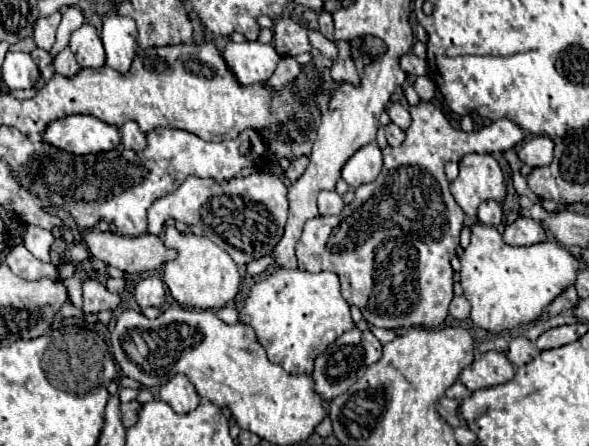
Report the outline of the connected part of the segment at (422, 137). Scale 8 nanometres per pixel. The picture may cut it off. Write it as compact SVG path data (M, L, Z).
M405 97L399 101L411 113L411 125L407 127L407 137L399 147L389 147L383 151L383 169L373 183L365 183L355 191L355 201L345 205L337 217L315 217L303 227L303 235L297 243L299 269L309 273L333 271L339 275L341 293L351 307L359 307L363 319L375 327L383 329L409 329L409 327L441 327L449 303L453 299L453 269L451 259L455 257L459 245L459 233L463 227L465 213L453 199L449 191L449 181L445 179L445 163L463 157L463 153L483 151L483 153L505 153L523 141L525 133L507 119L499 119L489 127L465 133L453 129L447 117L427 101L409 105Z

